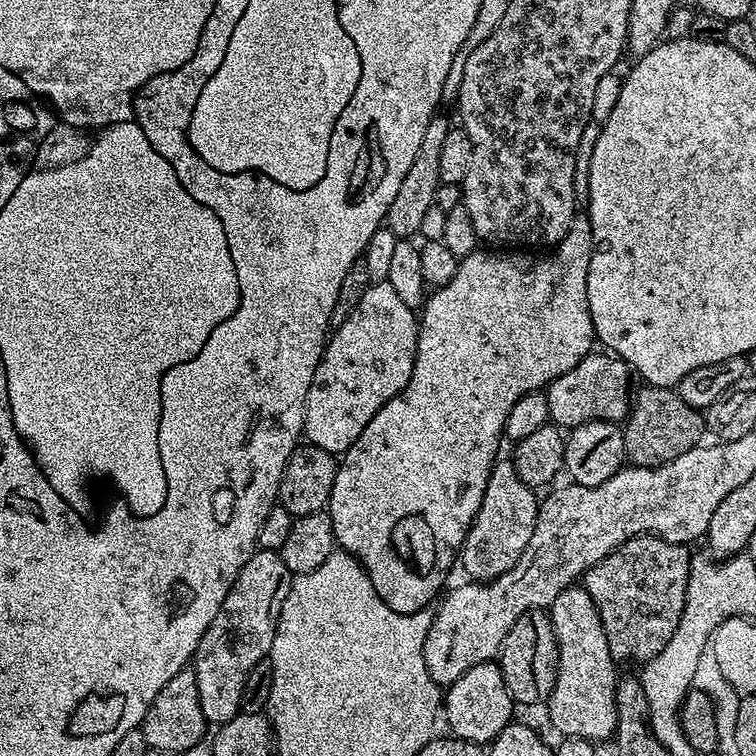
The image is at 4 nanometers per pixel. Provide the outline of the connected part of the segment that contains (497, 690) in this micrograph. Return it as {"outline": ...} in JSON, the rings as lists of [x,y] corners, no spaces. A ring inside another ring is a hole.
{"outline":[[[496,662],[479,664],[462,678],[447,685],[442,696],[442,720],[448,723],[447,730],[457,740],[465,740],[481,746],[491,745],[492,741],[507,724],[513,723],[512,708],[514,701],[508,692],[506,682],[500,673],[500,665]]]}

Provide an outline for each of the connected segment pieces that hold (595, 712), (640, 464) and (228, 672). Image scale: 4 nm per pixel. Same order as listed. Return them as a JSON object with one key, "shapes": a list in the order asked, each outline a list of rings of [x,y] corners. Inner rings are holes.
{"shapes":[[[[573,586],[562,590],[558,598],[554,598],[550,609],[552,629],[556,635],[556,685],[546,701],[548,720],[564,738],[575,738],[589,742],[611,741],[616,730],[616,676],[617,661],[610,654],[610,642],[606,642],[606,630],[602,626],[602,618],[598,618],[598,606],[594,606],[594,598],[582,586]]],[[[644,386],[641,387],[641,389],[641,392],[637,391],[635,395],[633,395],[631,405],[628,409],[628,418],[627,420],[623,421],[622,424],[624,429],[624,454],[629,465],[638,468],[657,468],[666,462],[674,462],[674,458],[678,458],[678,454],[686,454],[686,450],[697,447],[697,445],[701,443],[700,435],[705,435],[706,432],[706,425],[704,423],[704,417],[702,415],[701,409],[686,406],[686,402],[682,402],[680,395],[671,388],[654,388],[651,386]]],[[[258,550],[250,562],[242,566],[214,622],[210,622],[206,634],[202,634],[190,667],[198,678],[198,702],[202,702],[202,714],[209,725],[219,726],[240,715],[242,686],[246,686],[250,670],[254,670],[258,662],[269,659],[278,614],[282,602],[286,602],[286,594],[290,594],[292,578],[292,571],[282,562],[279,551]]]]}

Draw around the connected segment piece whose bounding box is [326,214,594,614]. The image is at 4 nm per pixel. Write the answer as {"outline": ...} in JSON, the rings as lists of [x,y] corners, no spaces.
{"outline":[[[576,215],[565,236],[551,250],[545,251],[548,252],[545,256],[525,254],[520,250],[488,251],[492,252],[477,250],[463,257],[457,263],[454,278],[450,278],[446,286],[435,289],[425,299],[423,309],[418,316],[420,333],[416,343],[416,357],[410,382],[406,382],[404,389],[394,398],[390,398],[390,402],[386,402],[386,406],[382,406],[382,410],[378,410],[374,418],[370,418],[366,430],[362,430],[362,434],[358,434],[356,441],[339,457],[334,486],[330,490],[326,511],[334,526],[337,545],[343,551],[349,552],[366,570],[370,582],[374,582],[374,590],[378,590],[378,598],[382,598],[382,602],[386,602],[390,610],[402,614],[423,612],[441,595],[445,587],[444,579],[447,578],[452,564],[454,568],[457,563],[460,548],[478,514],[478,506],[482,506],[482,494],[486,494],[486,482],[490,478],[490,470],[498,459],[496,451],[499,450],[500,440],[502,441],[504,436],[504,423],[506,414],[510,414],[510,406],[514,406],[514,402],[518,402],[518,398],[526,394],[547,389],[554,378],[578,366],[578,362],[582,362],[582,358],[589,356],[594,348],[590,306],[586,298],[588,267],[592,257],[592,224],[587,215]]]}

